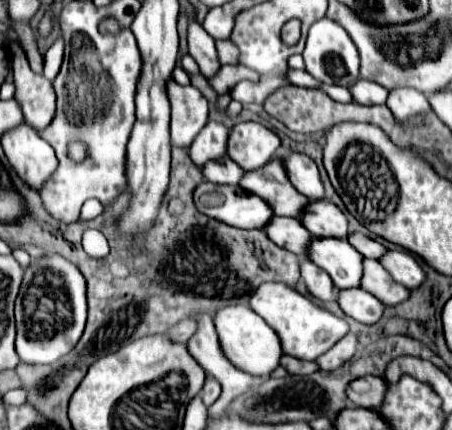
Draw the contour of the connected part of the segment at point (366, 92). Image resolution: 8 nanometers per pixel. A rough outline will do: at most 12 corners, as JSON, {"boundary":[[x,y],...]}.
{"boundary":[[359,78],[351,86],[353,102],[385,104],[387,90]]}

